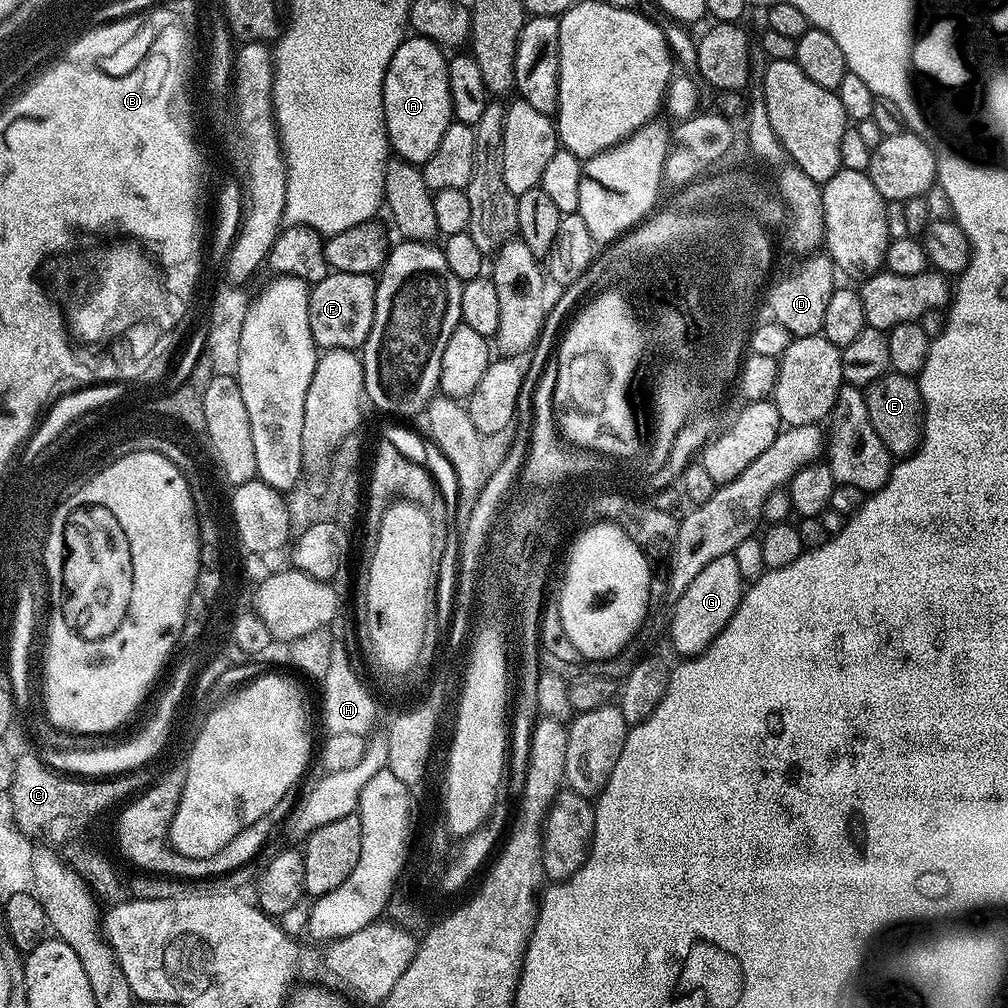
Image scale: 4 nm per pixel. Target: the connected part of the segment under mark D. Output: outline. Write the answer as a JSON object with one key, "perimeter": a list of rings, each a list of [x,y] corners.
{"perimeter":[[[808,254],[789,276],[781,280],[773,279],[767,285],[768,308],[772,311],[771,319],[783,326],[792,335],[815,336],[824,327],[826,305],[830,303],[830,294],[837,288],[838,269],[827,254]]]}

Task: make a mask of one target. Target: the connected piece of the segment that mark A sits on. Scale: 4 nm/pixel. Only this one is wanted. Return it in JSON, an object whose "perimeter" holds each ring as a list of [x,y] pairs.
{"perimeter":[[[409,35],[394,50],[390,66],[386,70],[382,98],[384,121],[388,131],[388,143],[397,157],[408,163],[422,166],[438,150],[442,134],[452,123],[448,60],[445,49],[424,36]]]}

